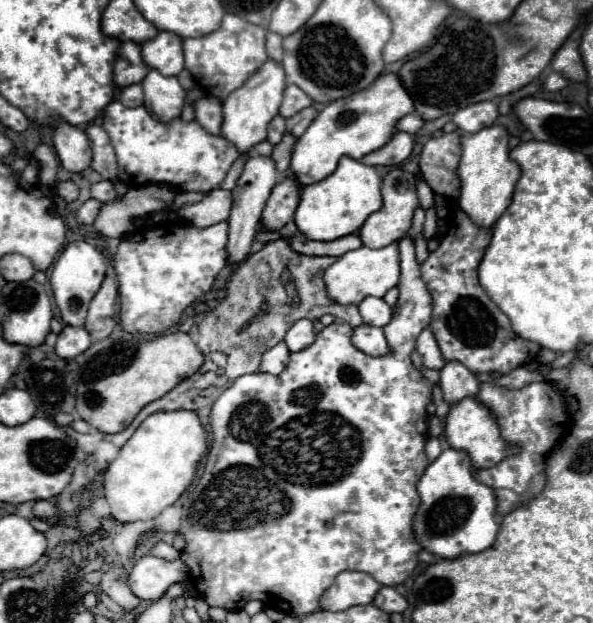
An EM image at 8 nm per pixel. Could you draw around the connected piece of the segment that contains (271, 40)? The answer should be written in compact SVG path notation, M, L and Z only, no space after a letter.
M268 32L266 36L266 52L268 52L268 58L274 60L274 62L282 62L282 36L274 34L274 32Z

